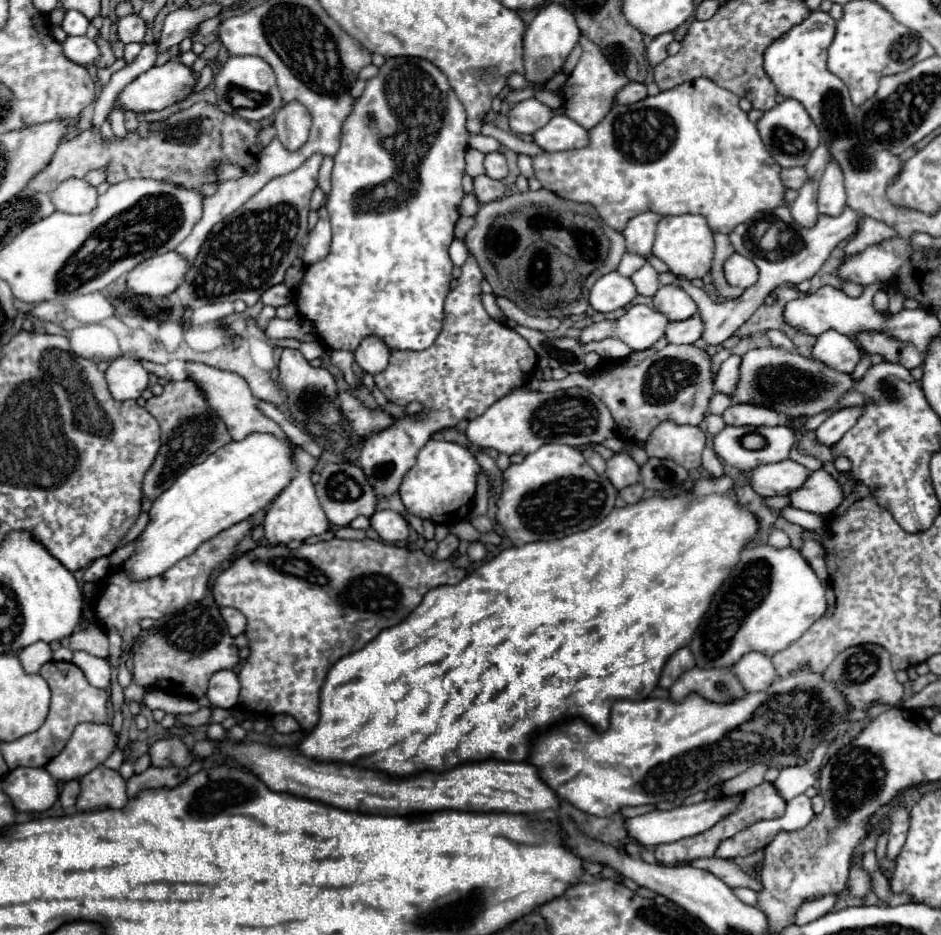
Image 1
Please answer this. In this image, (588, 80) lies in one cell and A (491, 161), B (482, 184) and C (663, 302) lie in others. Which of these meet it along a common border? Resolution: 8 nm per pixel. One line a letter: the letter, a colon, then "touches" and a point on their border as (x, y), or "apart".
A: apart
B: apart
C: apart

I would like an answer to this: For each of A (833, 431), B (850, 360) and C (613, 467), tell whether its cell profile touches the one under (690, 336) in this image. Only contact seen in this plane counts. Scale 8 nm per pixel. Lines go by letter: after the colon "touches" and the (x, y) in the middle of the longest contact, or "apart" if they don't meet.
A: apart
B: apart
C: apart

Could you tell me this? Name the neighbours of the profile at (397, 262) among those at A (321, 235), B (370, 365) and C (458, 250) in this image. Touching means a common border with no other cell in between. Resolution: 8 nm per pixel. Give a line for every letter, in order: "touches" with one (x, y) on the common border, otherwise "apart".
A: touches (330, 241)
B: touches (378, 338)
C: touches (449, 254)

